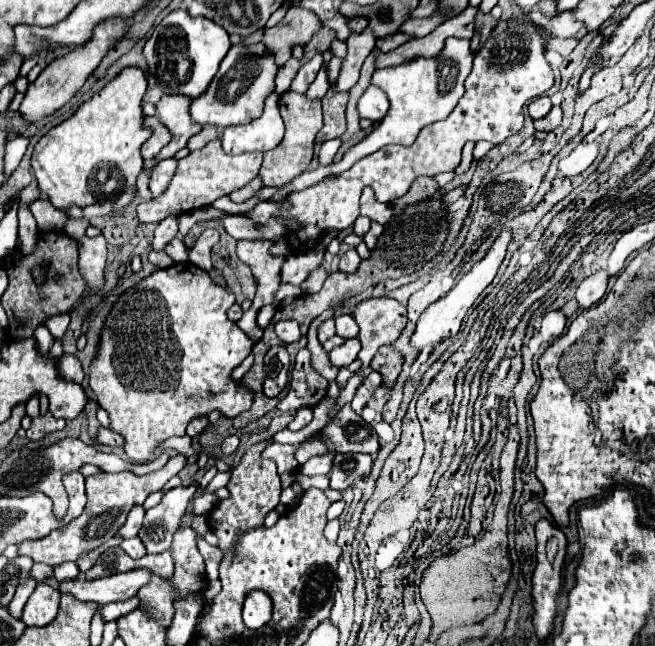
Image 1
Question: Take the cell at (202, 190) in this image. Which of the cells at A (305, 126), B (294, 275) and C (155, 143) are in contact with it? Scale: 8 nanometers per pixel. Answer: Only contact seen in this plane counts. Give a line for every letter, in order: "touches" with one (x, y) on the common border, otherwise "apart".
A: touches (260, 165)
B: apart
C: apart

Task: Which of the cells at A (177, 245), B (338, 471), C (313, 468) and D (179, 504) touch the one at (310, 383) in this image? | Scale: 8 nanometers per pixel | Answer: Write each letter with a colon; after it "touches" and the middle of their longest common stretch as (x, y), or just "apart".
A: apart
B: apart
C: apart
D: apart

